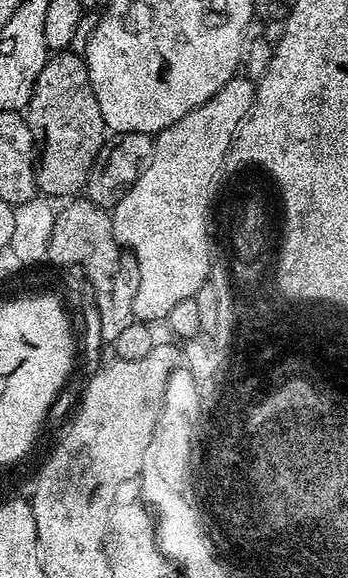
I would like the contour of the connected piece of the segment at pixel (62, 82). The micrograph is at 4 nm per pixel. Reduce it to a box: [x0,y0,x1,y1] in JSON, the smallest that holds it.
[24,52,108,199]

